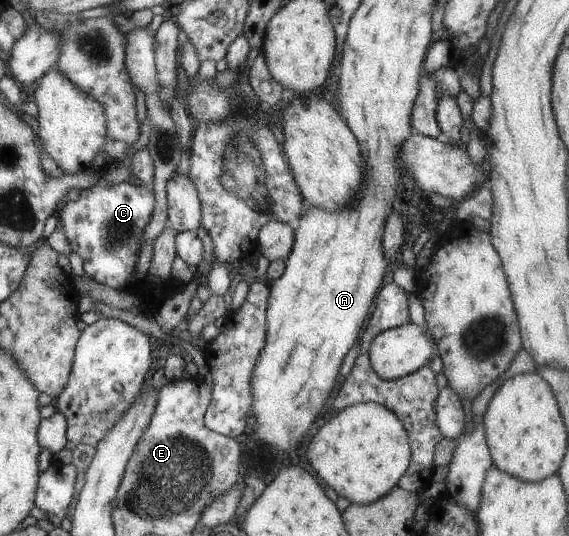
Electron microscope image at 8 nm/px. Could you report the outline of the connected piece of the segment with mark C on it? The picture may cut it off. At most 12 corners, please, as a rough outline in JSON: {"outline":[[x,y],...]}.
{"outline":[[130,158],[144,185],[96,182],[59,212],[85,274],[122,290],[155,204],[154,165]]}

